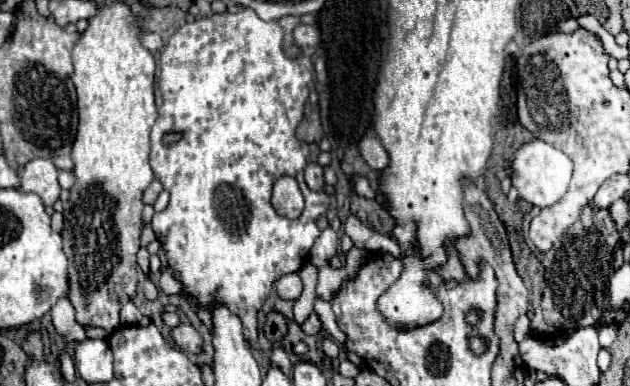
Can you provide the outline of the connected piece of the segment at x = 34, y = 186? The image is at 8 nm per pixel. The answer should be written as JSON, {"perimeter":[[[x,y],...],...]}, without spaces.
{"perimeter":[[[34,158],[20,170],[20,192],[34,192],[42,198],[44,206],[52,206],[60,196],[60,184],[58,184],[58,170],[48,158]]]}

